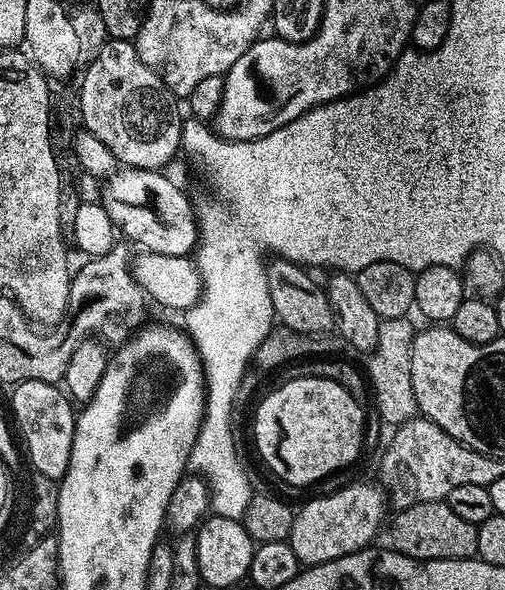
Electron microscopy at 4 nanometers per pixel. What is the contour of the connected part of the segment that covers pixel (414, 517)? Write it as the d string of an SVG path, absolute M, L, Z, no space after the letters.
M420 501L406 509L396 510L392 515L394 517L388 518L383 529L383 538L385 537L383 545L390 553L407 555L416 561L450 561L477 557L477 526L455 515L455 511L451 511L451 507L445 501Z

